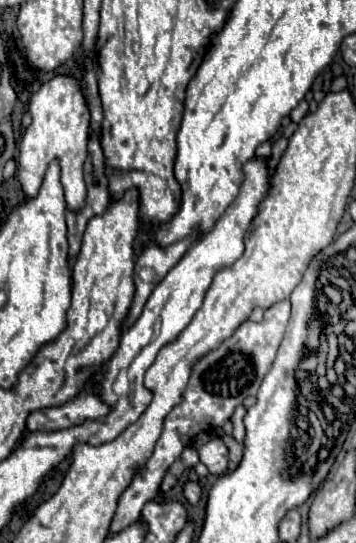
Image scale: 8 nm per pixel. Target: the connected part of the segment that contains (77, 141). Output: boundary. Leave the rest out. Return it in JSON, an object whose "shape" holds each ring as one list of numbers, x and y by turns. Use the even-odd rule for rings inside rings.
{"shape":[[56,75,30,97,28,109,32,115,32,123,24,131,24,137,20,139,20,147,18,147,18,173,20,173,22,189,26,197,34,197,40,189,48,163,58,157,66,203,68,209,76,211,84,205,86,199,82,165,86,159,86,145,90,137,90,111,80,81,76,81,76,77,72,75]]}

